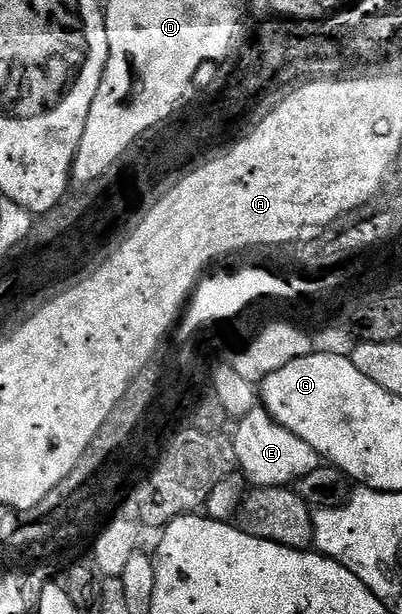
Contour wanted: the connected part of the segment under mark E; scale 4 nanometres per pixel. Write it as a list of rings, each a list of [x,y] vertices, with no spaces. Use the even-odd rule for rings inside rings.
[[[258,405],[241,419],[236,420],[237,432],[233,435],[231,455],[241,468],[240,474],[257,487],[289,487],[319,465],[319,456],[307,441],[295,437],[285,427],[280,427],[270,417],[264,406]],[[237,458],[237,459],[236,459]],[[253,482],[253,483],[252,483]]]

